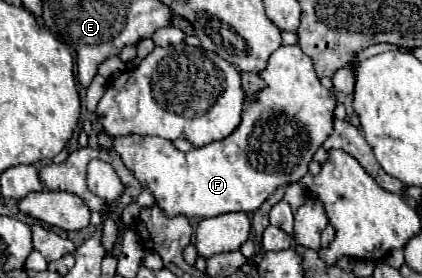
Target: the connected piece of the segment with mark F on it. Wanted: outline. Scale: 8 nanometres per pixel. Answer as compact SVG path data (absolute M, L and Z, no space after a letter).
M280 46L264 72L260 72L266 86L256 92L256 98L244 106L242 124L224 140L212 142L202 148L194 148L188 154L178 152L170 140L128 134L114 138L114 150L120 154L122 162L132 170L142 186L150 188L156 204L164 208L168 216L184 214L188 218L210 218L226 212L256 212L278 186L288 186L298 182L308 174L308 164L312 162L316 150L334 132L334 110L338 104L336 92L324 88L314 70L312 58L308 58L300 46Z

